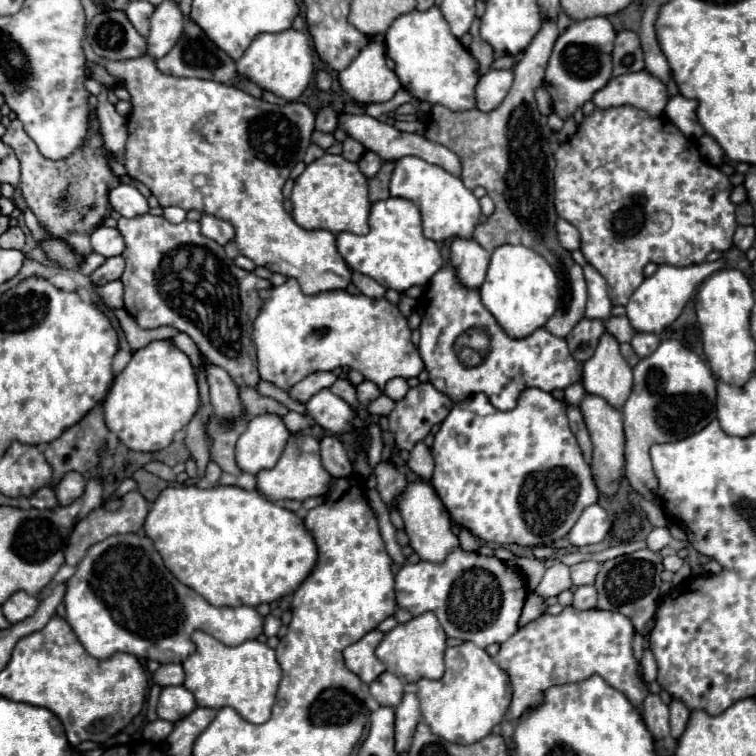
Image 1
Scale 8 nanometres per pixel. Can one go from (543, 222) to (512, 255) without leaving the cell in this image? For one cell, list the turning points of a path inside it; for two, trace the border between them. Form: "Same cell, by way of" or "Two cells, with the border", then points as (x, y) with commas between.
Two cells, with the border (491, 253), (504, 244), (522, 244), (526, 248), (531, 248), (550, 263), (558, 277), (559, 286)

